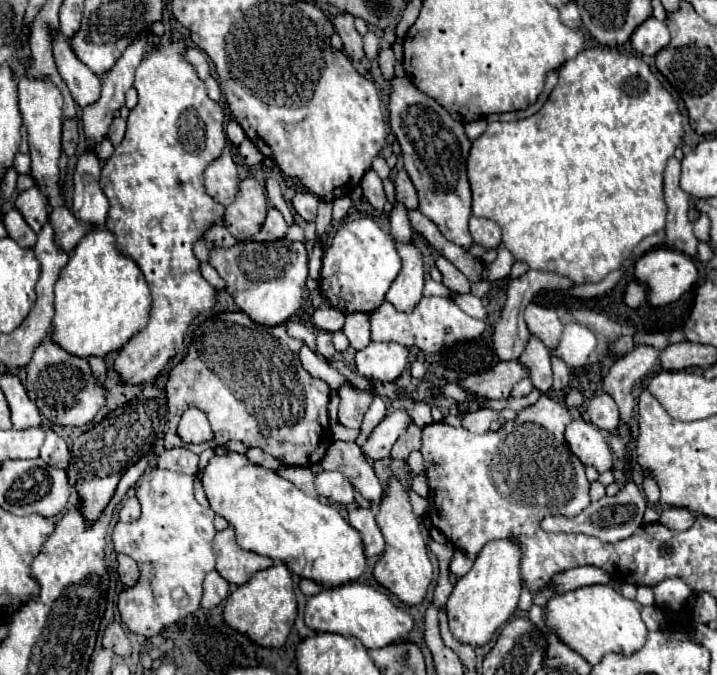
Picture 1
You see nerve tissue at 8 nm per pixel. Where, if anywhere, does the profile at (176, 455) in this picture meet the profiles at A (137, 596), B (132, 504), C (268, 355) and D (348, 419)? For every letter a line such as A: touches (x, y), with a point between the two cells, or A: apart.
A: touches (176, 471)
B: apart
C: touches (183, 446)
D: apart

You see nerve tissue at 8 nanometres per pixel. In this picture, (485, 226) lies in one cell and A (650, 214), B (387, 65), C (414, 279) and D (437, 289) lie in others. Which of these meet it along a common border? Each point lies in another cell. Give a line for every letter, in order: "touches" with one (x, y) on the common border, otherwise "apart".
A: touches (494, 221)
B: apart
C: apart
D: apart

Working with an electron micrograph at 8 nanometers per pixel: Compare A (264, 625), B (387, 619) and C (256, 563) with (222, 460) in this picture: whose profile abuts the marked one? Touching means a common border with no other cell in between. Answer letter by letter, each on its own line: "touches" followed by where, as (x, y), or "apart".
A: touches (286, 565)
B: touches (340, 584)
C: touches (248, 550)

